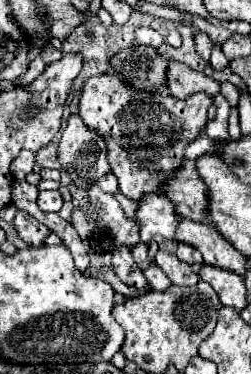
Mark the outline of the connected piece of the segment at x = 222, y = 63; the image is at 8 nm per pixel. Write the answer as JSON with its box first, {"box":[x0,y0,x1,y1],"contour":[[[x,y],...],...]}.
{"box":[209,45,229,71],"contour":[[[215,45],[215,47],[213,47],[213,51],[211,51],[211,59],[209,59],[209,61],[211,61],[213,69],[217,69],[217,71],[219,71],[219,69],[225,69],[225,67],[227,67],[227,63],[229,63],[229,61],[227,61],[227,57],[223,55],[221,45]]]}

